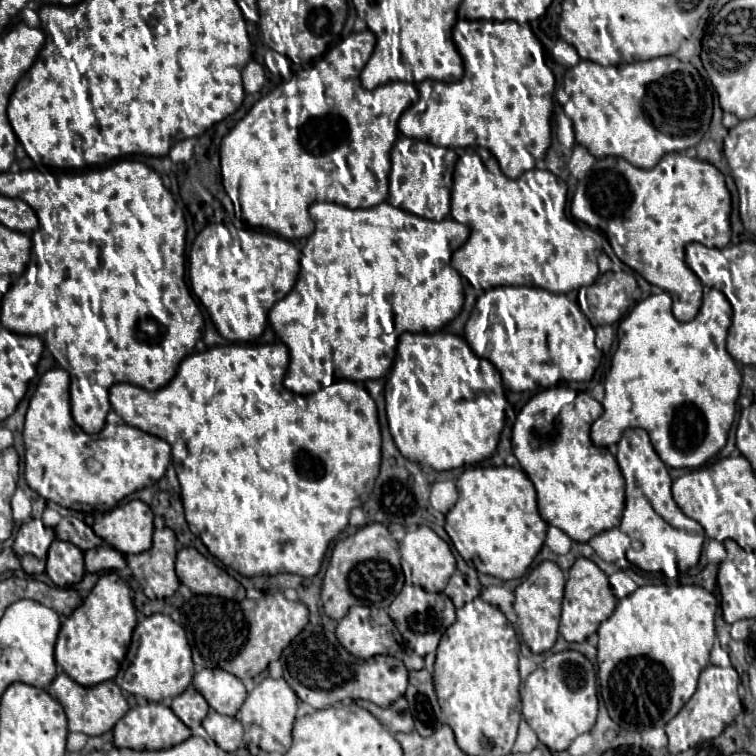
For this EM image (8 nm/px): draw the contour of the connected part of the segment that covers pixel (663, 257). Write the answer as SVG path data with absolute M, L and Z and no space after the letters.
M684 152L667 153L653 169L633 167L621 157L597 159L589 175L579 181L571 199L571 215L577 221L583 221L591 229L605 233L607 237L604 236L603 242L609 242L614 254L625 265L673 297L673 315L679 321L691 321L697 315L703 295L699 277L687 267L683 259L685 245L699 241L705 247L725 247L731 239L730 213L731 195L725 187L721 171L707 161L687 157Z

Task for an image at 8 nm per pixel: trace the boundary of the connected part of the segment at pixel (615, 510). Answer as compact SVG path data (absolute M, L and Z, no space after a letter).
M553 387L536 393L521 409L513 425L513 453L537 489L537 503L543 521L559 527L579 543L589 541L601 531L619 527L625 506L625 481L615 457L607 449L595 447L591 441L591 425L601 413L601 403L586 392L573 391L569 387Z

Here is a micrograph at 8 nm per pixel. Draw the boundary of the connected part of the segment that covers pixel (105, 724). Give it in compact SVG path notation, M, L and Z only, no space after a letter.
M59 673L49 687L49 695L63 705L69 721L69 731L79 731L85 735L103 735L111 731L115 723L129 711L129 705L125 705L125 697L115 681L103 681L95 687L83 687L65 673Z

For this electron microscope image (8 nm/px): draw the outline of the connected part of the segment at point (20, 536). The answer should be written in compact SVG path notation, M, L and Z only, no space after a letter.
M31 519L21 525L13 543L13 551L17 557L31 553L39 559L45 559L45 551L53 539L55 539L55 531L51 527L45 527L41 521Z

